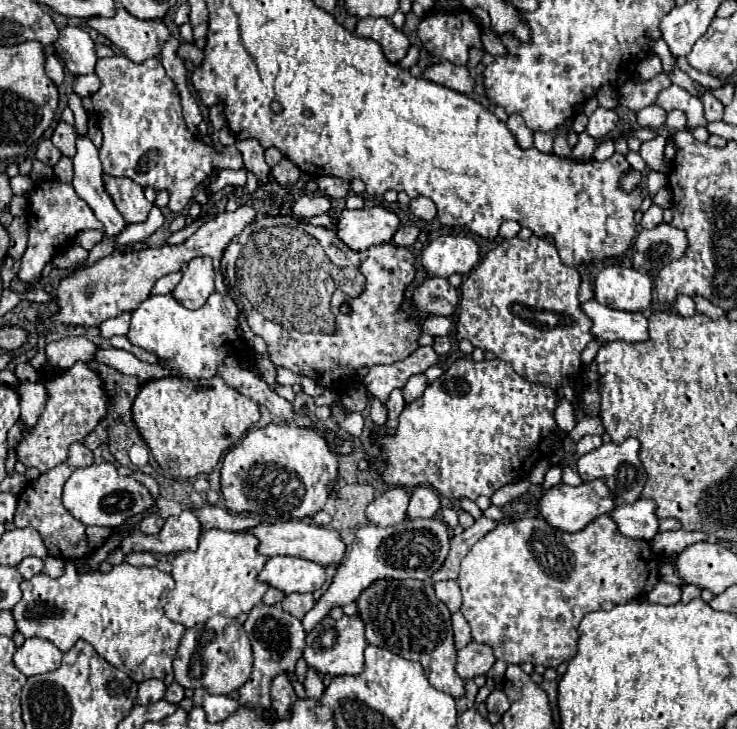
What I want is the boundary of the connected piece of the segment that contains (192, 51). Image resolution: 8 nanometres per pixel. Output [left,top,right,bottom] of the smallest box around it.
[176,42,204,66]

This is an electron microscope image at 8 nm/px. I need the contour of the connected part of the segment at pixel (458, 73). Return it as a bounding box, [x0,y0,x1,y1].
[422,62,474,94]

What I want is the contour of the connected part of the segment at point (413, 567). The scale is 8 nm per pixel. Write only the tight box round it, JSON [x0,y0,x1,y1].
[302,518,450,632]

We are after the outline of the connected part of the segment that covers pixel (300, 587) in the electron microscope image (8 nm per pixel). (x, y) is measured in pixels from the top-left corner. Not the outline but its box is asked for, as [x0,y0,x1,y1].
[258,556,326,594]

